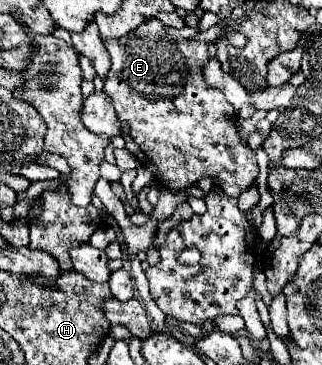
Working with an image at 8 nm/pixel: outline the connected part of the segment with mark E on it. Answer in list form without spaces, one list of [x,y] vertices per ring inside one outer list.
[[[157,19],[145,21],[121,39],[105,39],[103,43],[111,55],[111,71],[105,81],[105,91],[115,105],[125,149],[131,151],[163,187],[181,191],[203,177],[211,179],[213,185],[229,197],[239,197],[241,191],[251,187],[259,167],[253,151],[247,143],[243,143],[237,131],[237,115],[233,105],[225,99],[225,95],[221,95],[221,91],[209,87],[201,75],[201,69],[209,59],[209,43],[173,39],[167,35],[165,25]]]

